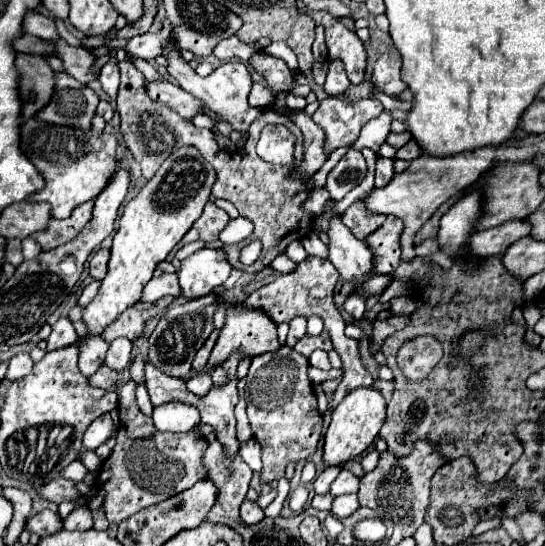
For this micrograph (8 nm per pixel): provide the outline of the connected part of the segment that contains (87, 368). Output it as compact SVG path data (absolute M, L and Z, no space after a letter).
M92 337L92 341L84 341L84 349L80 349L80 359L78 359L80 373L92 377L98 371L98 367L104 365L108 347L110 345L102 337Z

